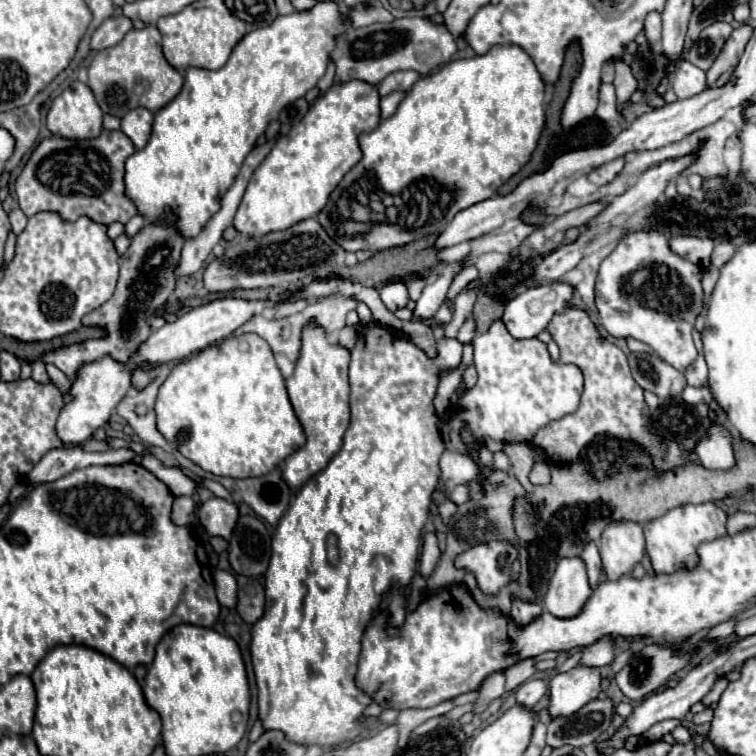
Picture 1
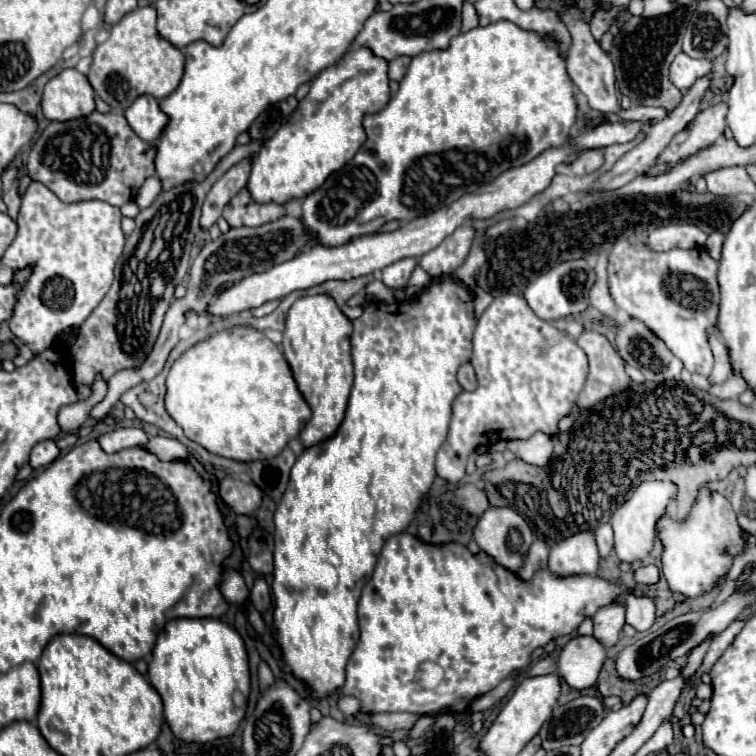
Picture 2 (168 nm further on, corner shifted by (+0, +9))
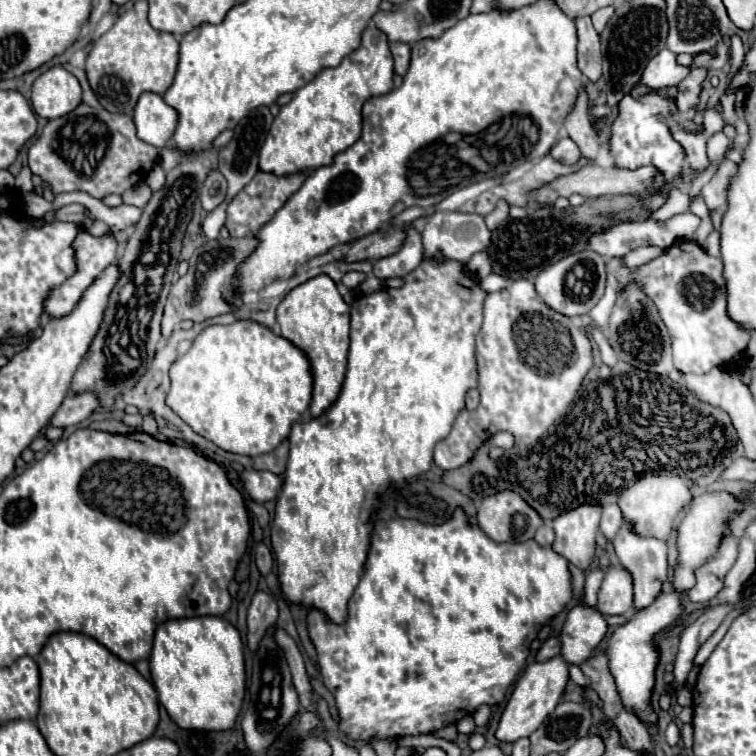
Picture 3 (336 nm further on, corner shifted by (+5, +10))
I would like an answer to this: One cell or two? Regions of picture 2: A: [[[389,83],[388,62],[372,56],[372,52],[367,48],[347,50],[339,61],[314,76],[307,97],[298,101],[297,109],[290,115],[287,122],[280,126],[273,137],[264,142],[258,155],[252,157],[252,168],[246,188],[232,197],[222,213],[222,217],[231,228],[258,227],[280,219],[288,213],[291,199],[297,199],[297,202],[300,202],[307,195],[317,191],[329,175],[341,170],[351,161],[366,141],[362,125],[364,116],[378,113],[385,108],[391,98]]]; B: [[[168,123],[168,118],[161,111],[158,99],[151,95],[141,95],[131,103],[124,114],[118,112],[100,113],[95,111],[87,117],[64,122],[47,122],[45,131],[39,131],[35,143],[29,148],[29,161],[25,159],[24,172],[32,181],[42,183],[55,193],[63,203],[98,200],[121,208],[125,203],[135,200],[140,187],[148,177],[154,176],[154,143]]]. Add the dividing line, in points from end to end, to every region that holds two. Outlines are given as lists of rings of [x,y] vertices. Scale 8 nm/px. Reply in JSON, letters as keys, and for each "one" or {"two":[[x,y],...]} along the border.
{"A":{"two":[[246,187],[250,198],[255,203],[287,205]]},"B":{"two":[[124,114],[124,118],[130,127],[146,142],[153,144]]}}

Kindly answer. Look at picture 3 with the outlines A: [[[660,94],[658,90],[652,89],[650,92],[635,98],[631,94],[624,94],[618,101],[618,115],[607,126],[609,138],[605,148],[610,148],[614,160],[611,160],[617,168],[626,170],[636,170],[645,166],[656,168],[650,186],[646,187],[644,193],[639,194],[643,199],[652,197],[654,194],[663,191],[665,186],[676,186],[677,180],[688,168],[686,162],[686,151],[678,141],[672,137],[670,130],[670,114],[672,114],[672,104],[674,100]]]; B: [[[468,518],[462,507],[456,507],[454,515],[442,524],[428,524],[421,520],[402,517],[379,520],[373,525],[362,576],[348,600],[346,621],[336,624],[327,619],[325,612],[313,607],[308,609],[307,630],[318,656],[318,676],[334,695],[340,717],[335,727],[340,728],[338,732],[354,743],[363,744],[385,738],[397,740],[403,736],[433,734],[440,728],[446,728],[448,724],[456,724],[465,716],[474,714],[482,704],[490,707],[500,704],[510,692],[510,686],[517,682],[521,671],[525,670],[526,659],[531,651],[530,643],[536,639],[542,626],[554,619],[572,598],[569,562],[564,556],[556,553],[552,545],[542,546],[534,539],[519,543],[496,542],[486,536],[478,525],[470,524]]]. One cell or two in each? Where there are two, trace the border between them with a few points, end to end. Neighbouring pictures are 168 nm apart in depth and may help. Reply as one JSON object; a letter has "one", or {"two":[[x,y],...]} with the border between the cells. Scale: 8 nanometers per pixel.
{"A":"one","B":"one"}

